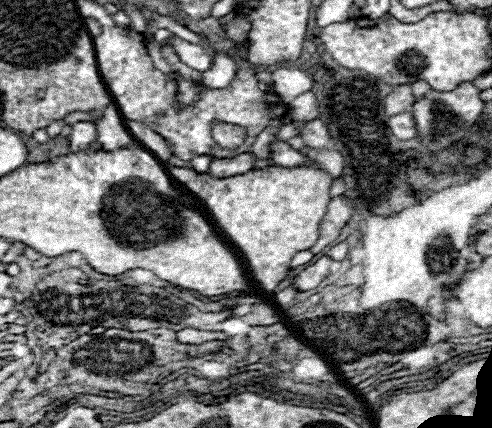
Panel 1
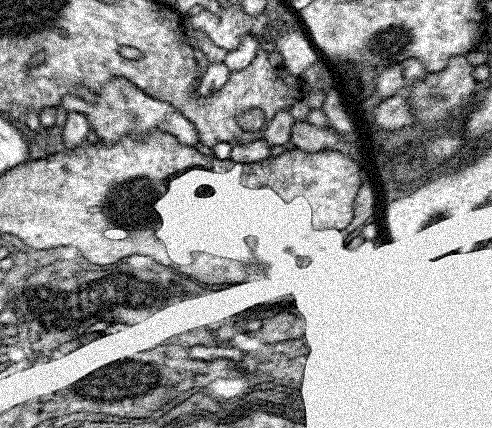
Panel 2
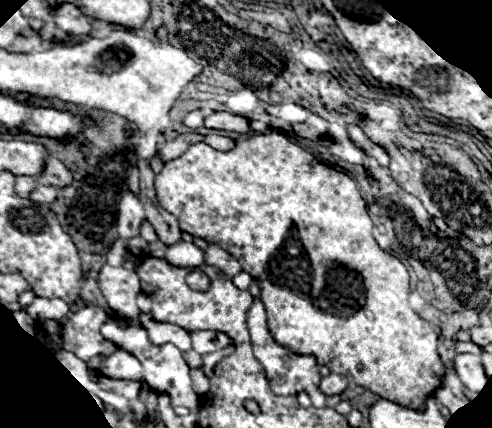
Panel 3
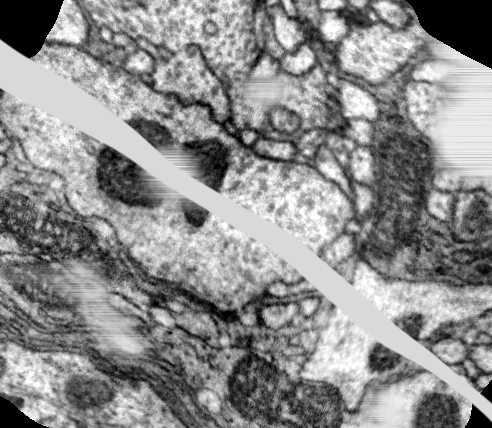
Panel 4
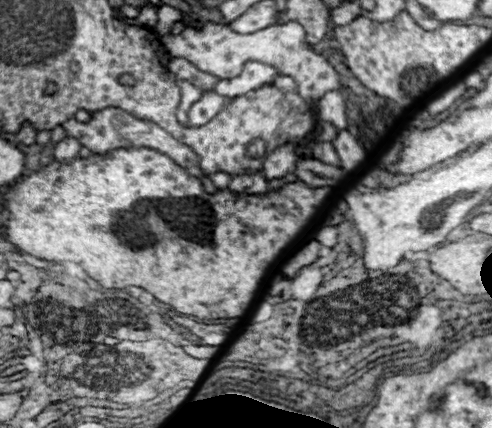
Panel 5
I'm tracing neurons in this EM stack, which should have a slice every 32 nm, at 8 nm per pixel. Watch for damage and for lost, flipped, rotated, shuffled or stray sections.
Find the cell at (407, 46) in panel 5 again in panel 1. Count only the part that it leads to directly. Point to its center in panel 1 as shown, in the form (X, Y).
(446, 49)

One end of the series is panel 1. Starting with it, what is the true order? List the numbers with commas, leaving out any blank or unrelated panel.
1, 4, 2, 3, 5

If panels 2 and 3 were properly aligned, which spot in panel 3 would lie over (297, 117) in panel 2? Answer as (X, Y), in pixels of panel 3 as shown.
(162, 248)

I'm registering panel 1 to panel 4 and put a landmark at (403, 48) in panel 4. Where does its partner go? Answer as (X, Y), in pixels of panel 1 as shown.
(298, 5)

